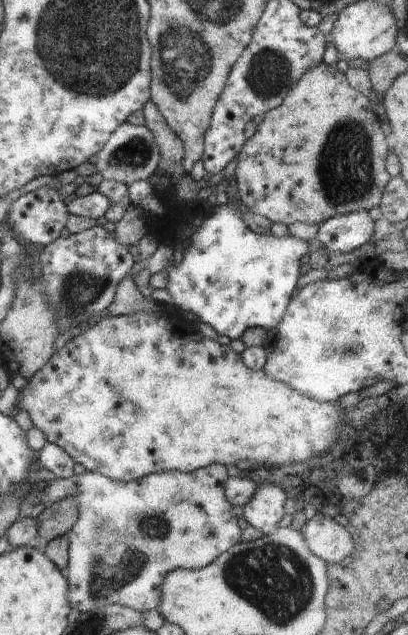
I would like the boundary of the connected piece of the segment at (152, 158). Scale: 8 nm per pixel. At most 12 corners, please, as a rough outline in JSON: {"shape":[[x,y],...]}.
{"shape":[[122,123],[95,154],[104,179],[149,180],[160,149],[146,126]]}

